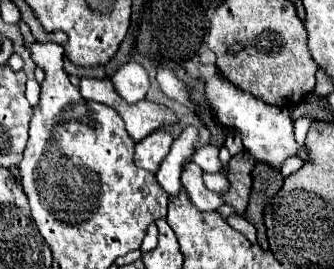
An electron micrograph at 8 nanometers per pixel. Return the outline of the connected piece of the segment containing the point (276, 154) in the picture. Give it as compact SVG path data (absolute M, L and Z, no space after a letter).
M188 60L184 64L186 74L192 72L192 78L196 82L202 84L202 94L204 94L204 102L208 106L212 106L212 110L216 112L218 120L228 126L228 128L238 128L242 134L242 144L244 148L258 160L258 162L268 162L274 168L280 168L282 162L292 156L292 154L300 154L302 160L306 160L308 152L302 150L296 140L294 140L294 122L290 118L288 110L280 110L278 106L268 106L266 102L260 102L258 98L252 98L252 94L238 90L232 82L228 82L220 70L214 64L202 64L202 62L194 62Z

